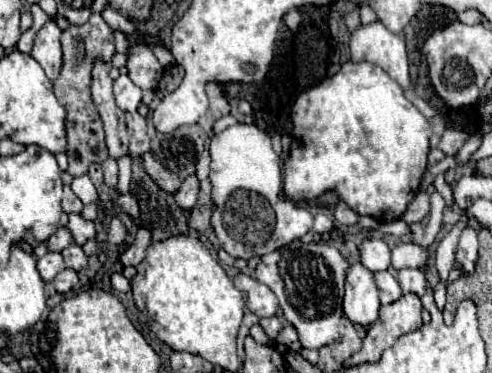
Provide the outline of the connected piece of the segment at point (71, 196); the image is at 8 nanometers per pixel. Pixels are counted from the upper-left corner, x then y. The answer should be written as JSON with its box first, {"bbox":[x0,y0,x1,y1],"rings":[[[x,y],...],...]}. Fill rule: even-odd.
{"bbox":[63,187,83,213],"rings":[[[65,187],[65,195],[63,195],[63,211],[65,213],[79,213],[83,209],[81,199],[71,191],[71,187]]]}

